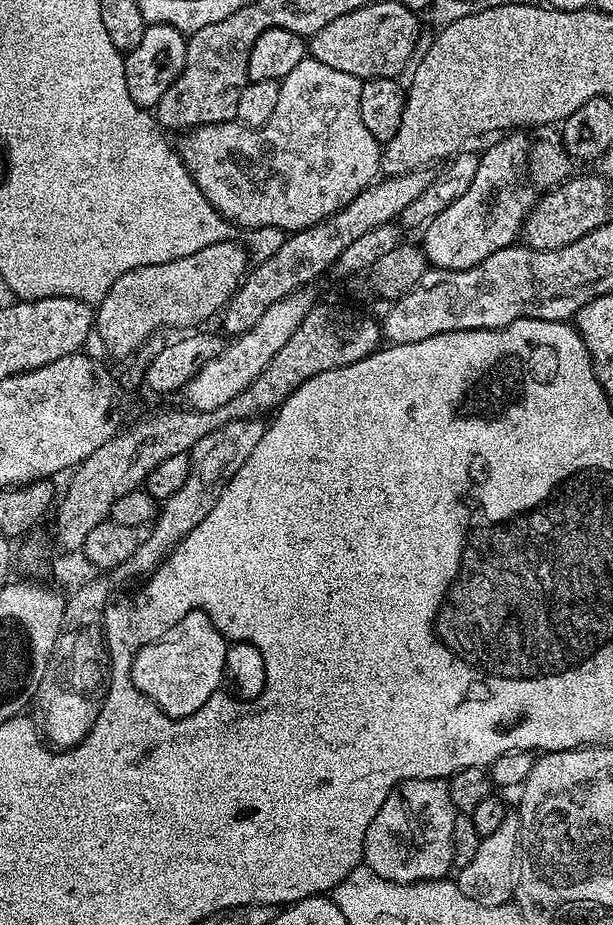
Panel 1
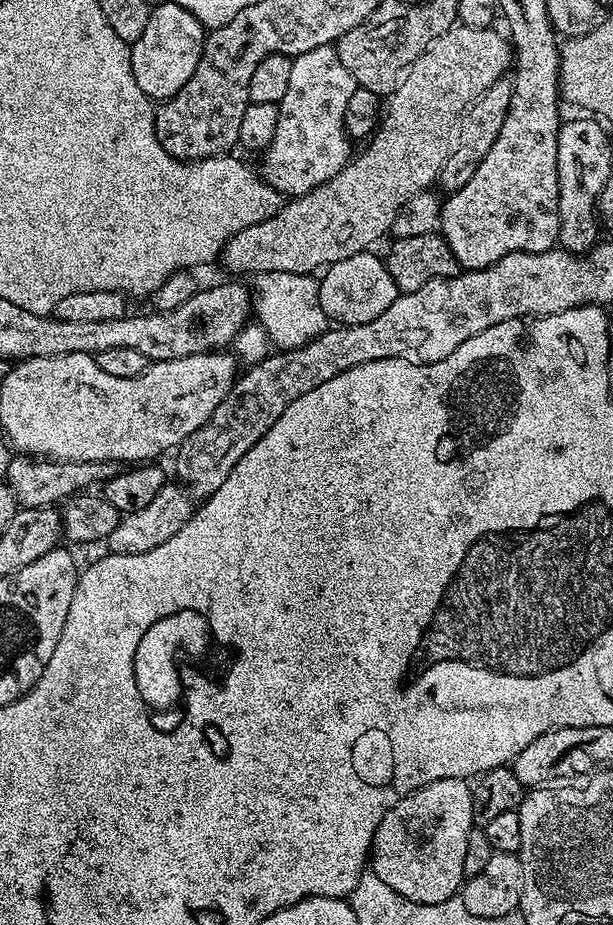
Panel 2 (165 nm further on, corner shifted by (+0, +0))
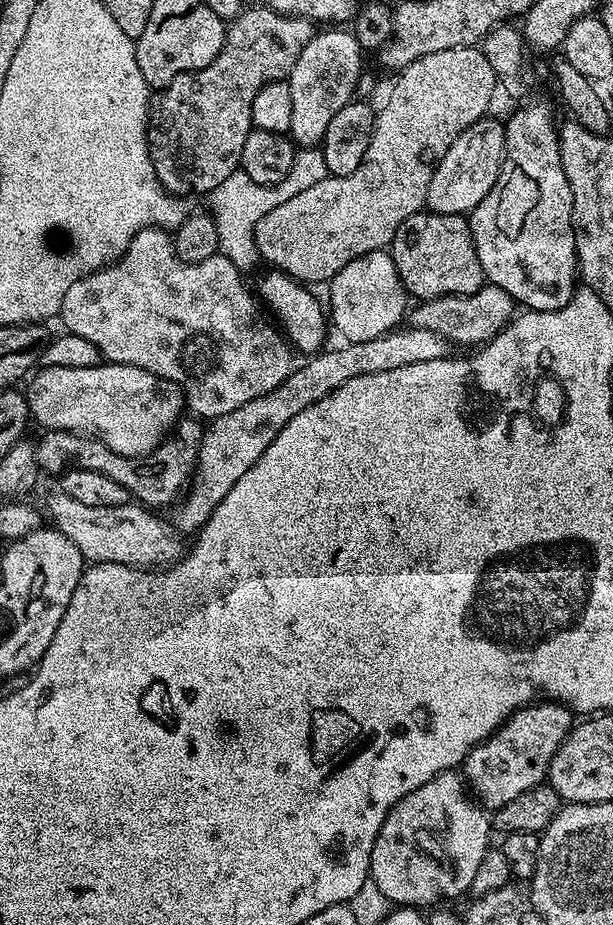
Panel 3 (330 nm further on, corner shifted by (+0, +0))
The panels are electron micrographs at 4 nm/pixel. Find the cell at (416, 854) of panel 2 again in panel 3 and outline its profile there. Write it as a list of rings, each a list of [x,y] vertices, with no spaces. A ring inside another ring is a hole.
[[[455,771],[438,773],[430,778],[430,782],[426,782],[426,786],[418,786],[418,790],[406,794],[406,798],[398,801],[386,814],[382,830],[378,830],[378,838],[372,847],[370,879],[396,906],[436,904],[451,896],[465,895],[481,865],[483,855],[490,847],[490,820],[484,815],[485,809],[469,795],[465,781]]]

